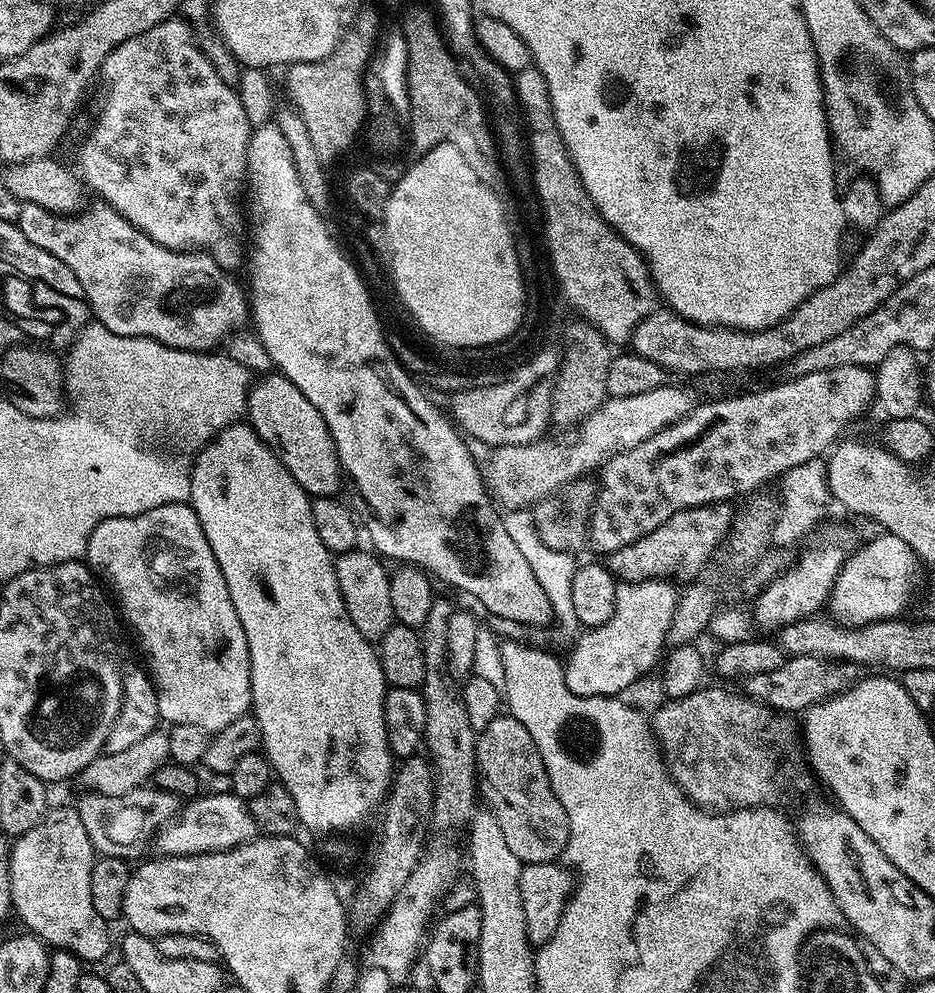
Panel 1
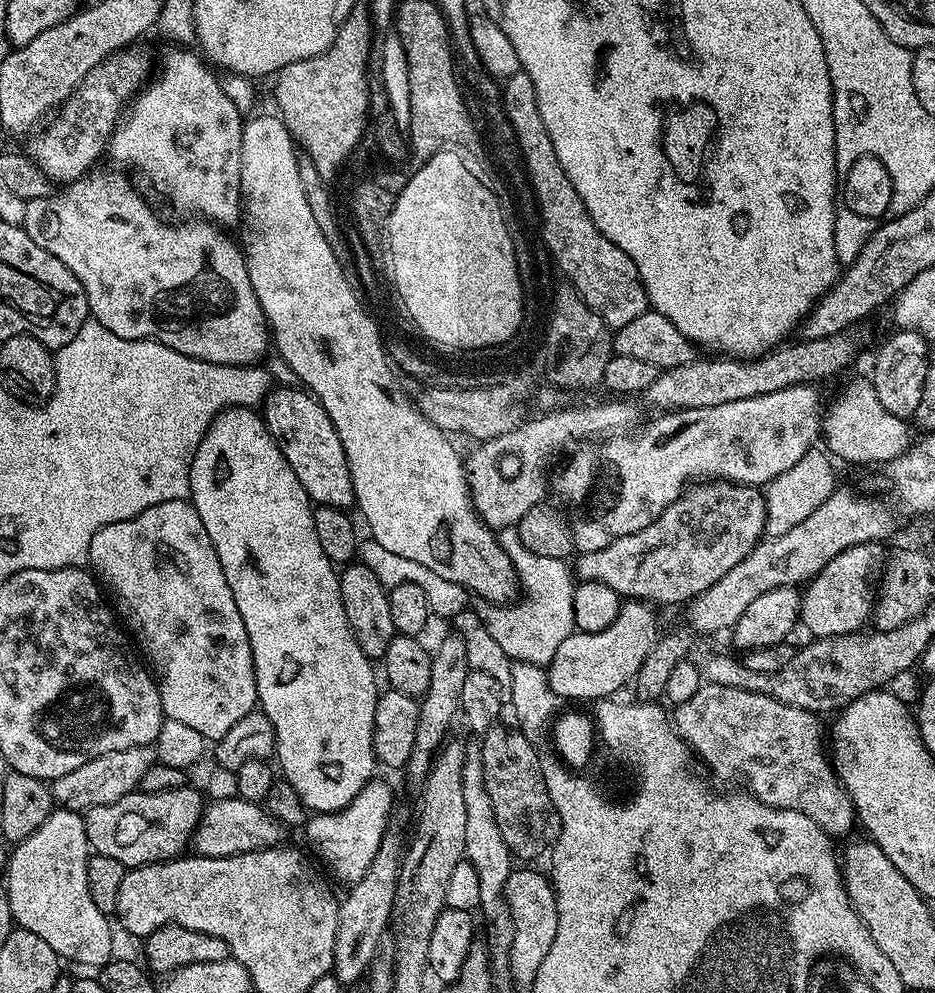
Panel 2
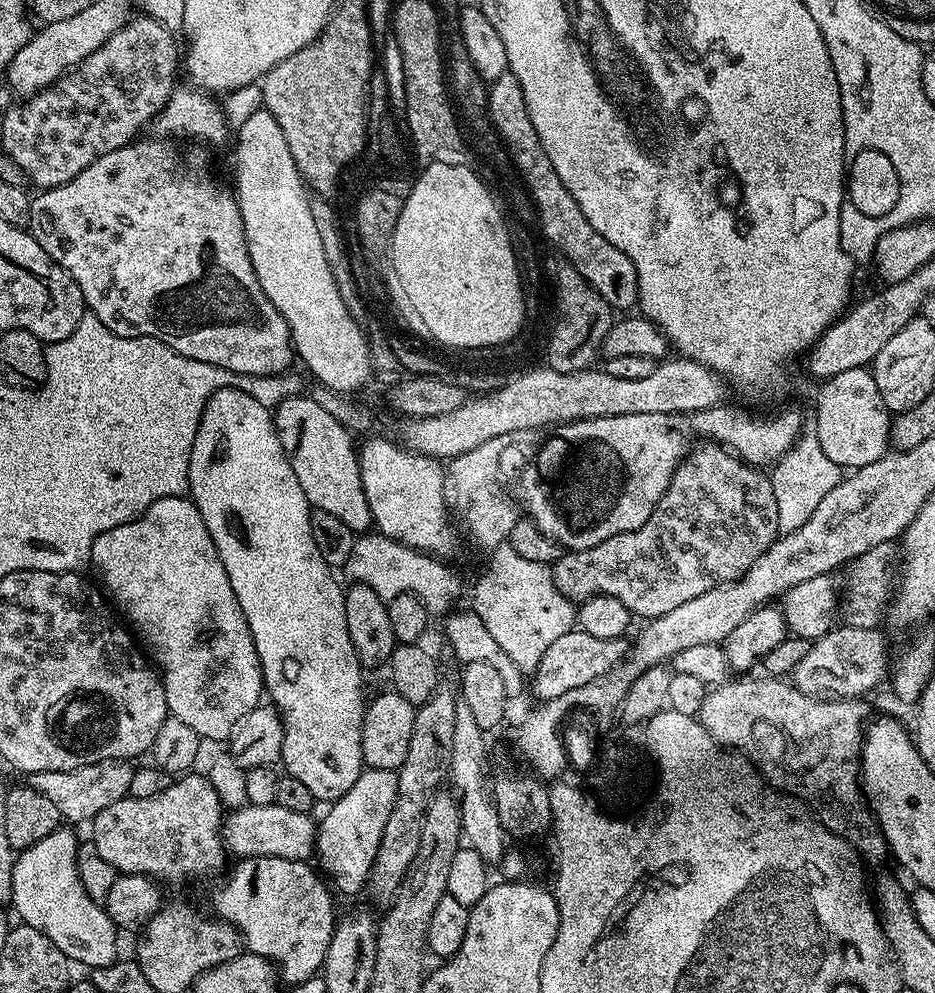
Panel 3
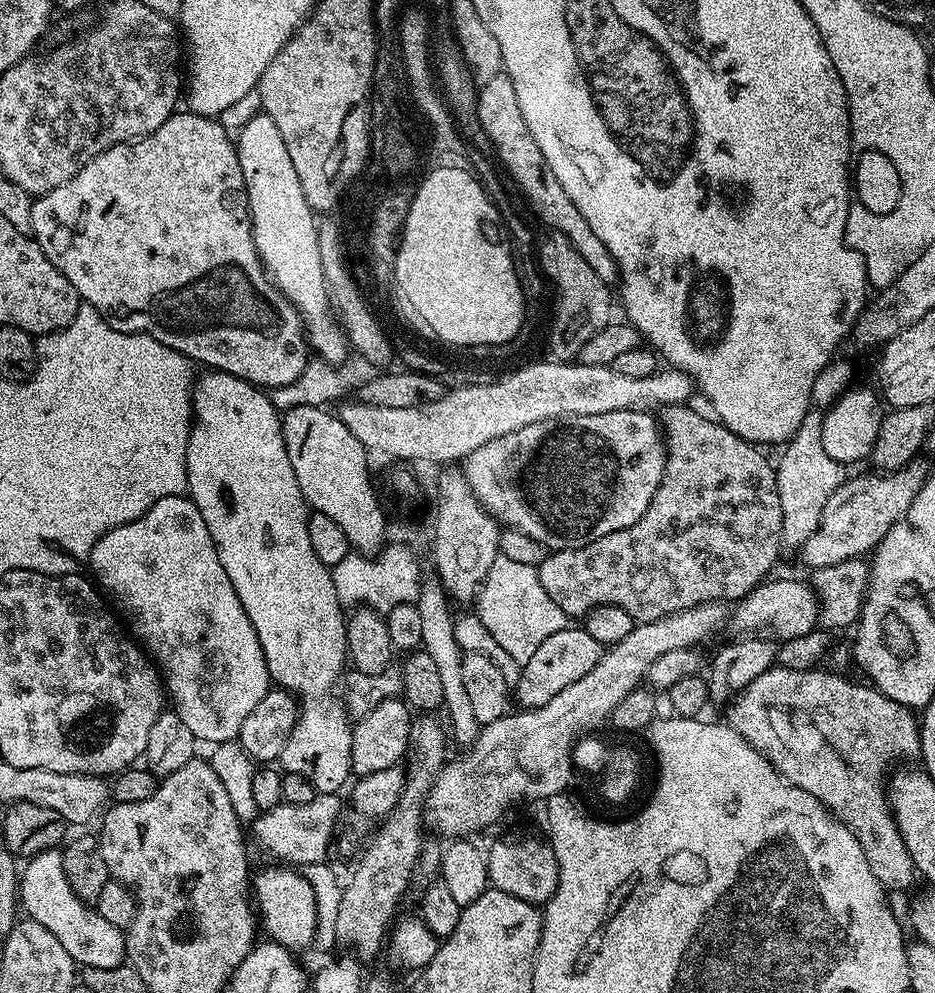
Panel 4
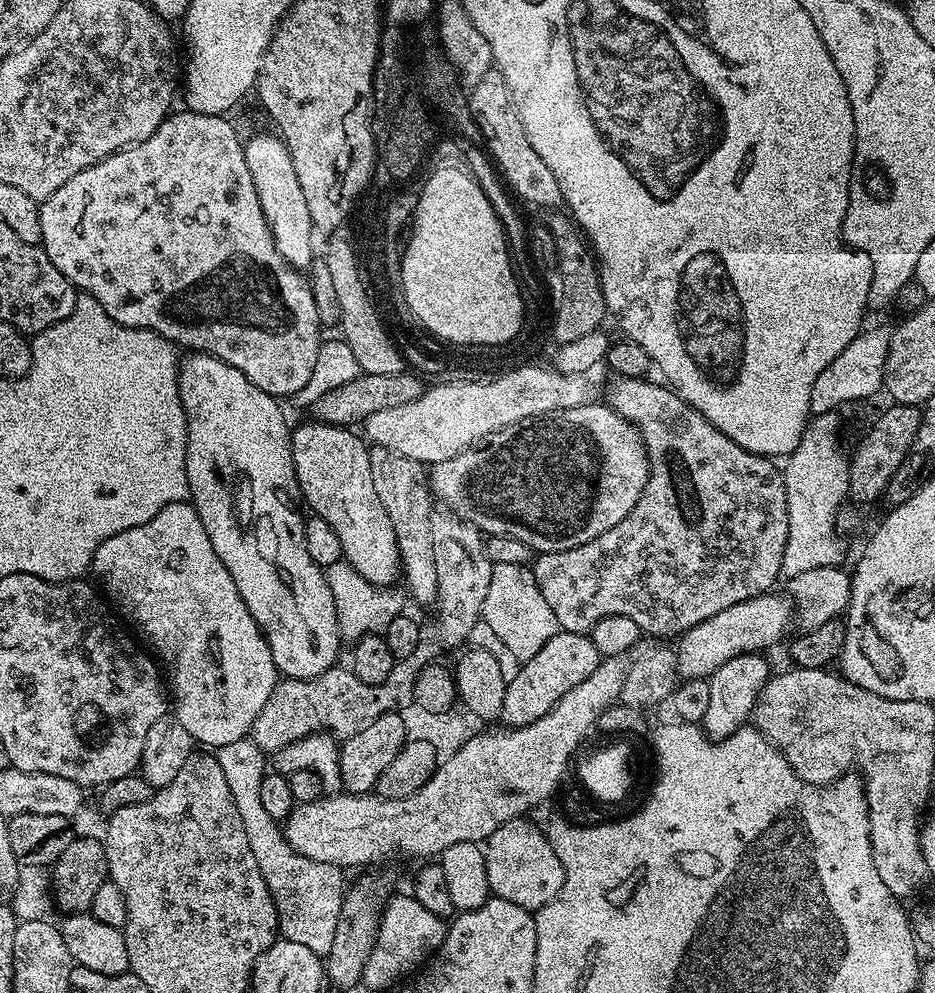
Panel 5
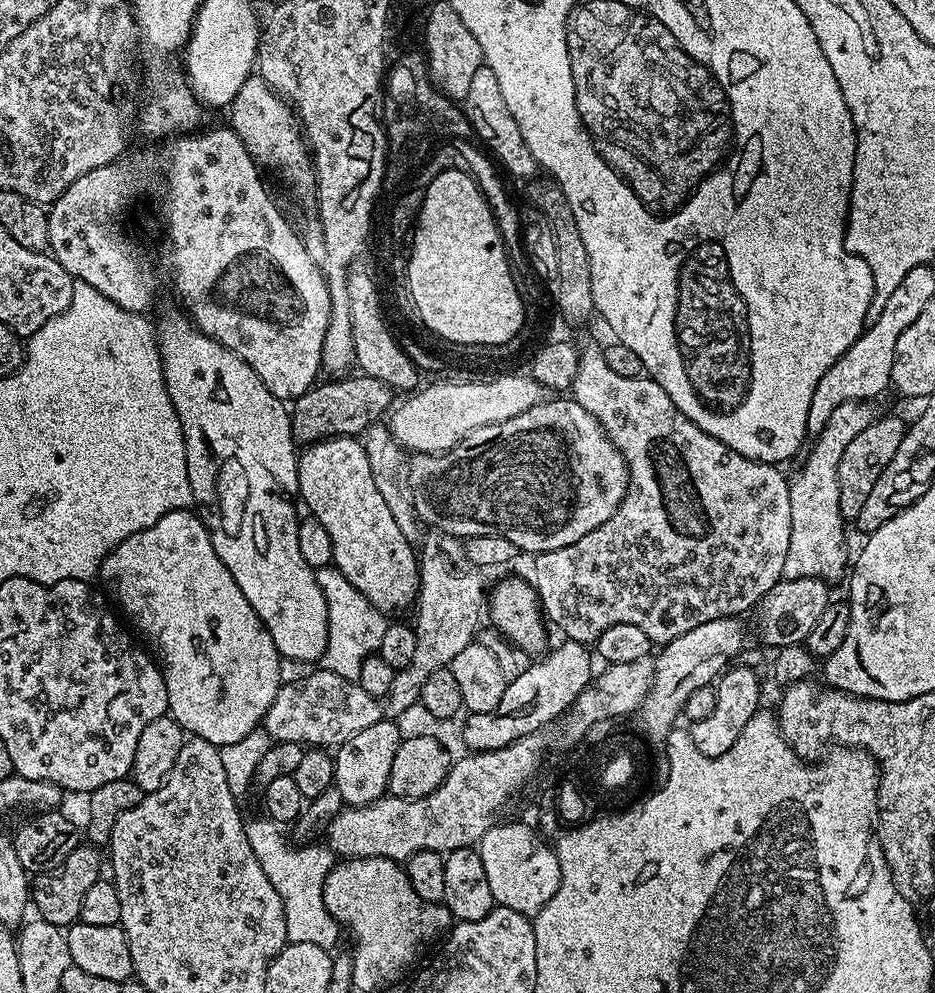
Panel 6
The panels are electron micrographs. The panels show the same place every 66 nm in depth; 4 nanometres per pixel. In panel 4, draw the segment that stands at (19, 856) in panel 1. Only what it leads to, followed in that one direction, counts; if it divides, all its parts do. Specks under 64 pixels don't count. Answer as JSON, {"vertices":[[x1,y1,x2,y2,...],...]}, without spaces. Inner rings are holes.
{"vertices":[[59,849,43,851,42,854,31,857,25,864,25,870,20,874,18,884,18,896,21,907,27,912,27,917,46,926,48,930,61,942,66,952,70,954,73,961,81,967,94,969,114,969,121,967,126,960,125,938,123,929,111,925,96,911,95,907,81,902,74,890,70,887,70,882,66,879,64,855]]}

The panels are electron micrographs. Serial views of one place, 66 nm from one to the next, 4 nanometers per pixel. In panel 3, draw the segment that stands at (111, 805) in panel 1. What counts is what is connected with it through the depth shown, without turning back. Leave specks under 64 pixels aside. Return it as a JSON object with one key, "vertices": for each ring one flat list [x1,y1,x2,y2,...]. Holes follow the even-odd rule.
{"vertices":[[184,774,173,779,171,786,162,790,162,794,154,794,154,798,134,798,127,795,123,800,114,802,114,806,106,806,90,822,91,844,116,868,117,873,129,876,212,876,215,872,223,873,224,837,222,829,226,809,218,798,217,791,208,781,207,775]]}

